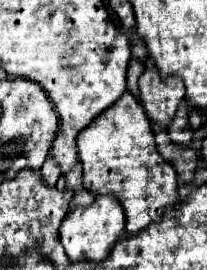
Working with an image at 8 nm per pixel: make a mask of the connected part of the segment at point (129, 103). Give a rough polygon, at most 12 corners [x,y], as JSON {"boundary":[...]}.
{"boundary":[[132,93],[80,131],[84,185],[136,233],[178,201]]}

